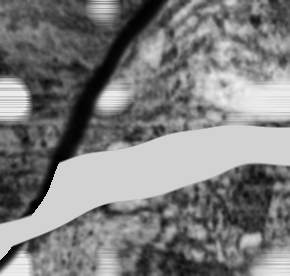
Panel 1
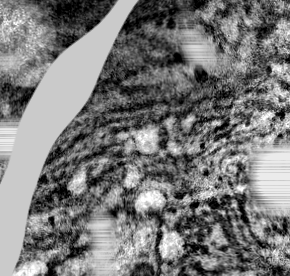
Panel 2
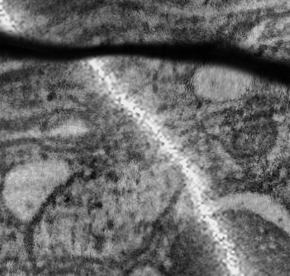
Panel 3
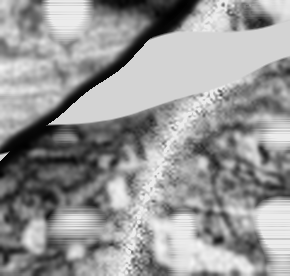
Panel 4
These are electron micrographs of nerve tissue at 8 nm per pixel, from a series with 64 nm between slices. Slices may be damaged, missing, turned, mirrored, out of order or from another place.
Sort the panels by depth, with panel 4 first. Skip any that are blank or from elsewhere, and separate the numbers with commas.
4, 2, 1, 3

